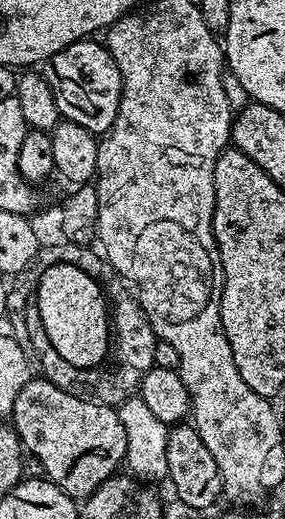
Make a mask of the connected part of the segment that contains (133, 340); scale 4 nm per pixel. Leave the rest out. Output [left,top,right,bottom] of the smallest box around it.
[22,261,159,409]

